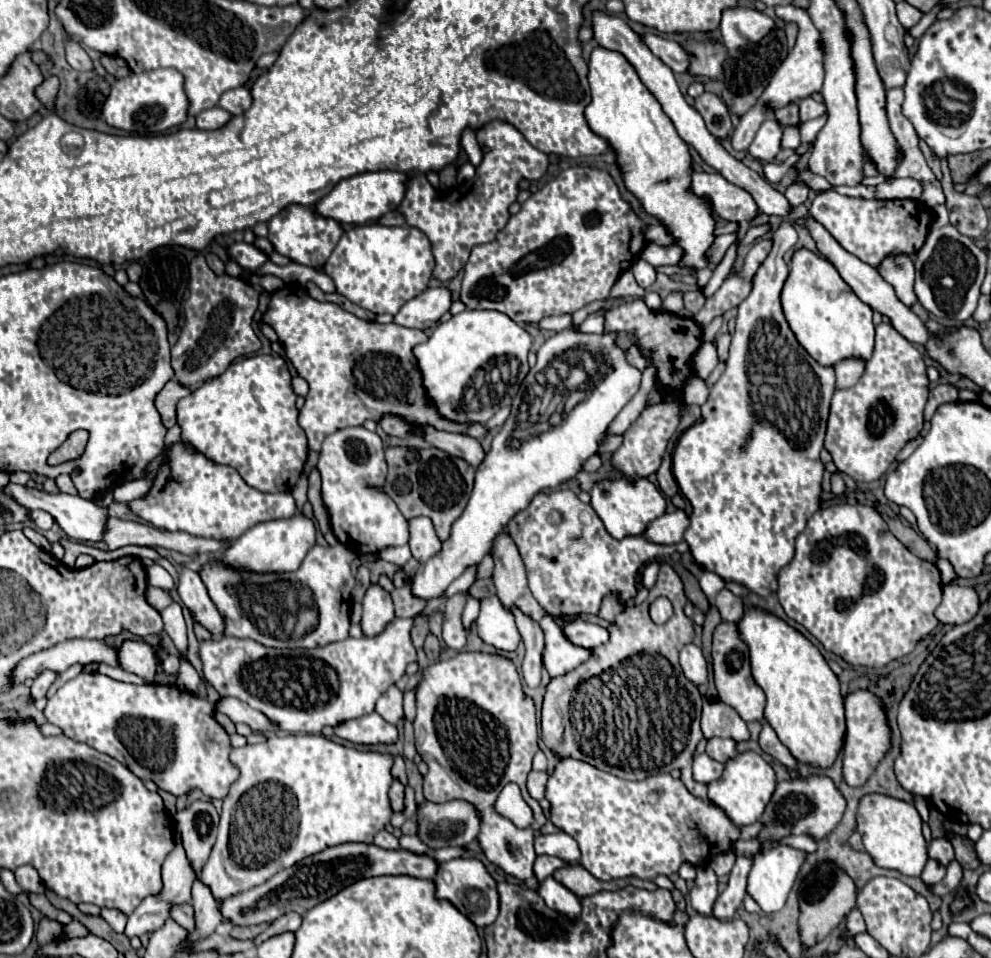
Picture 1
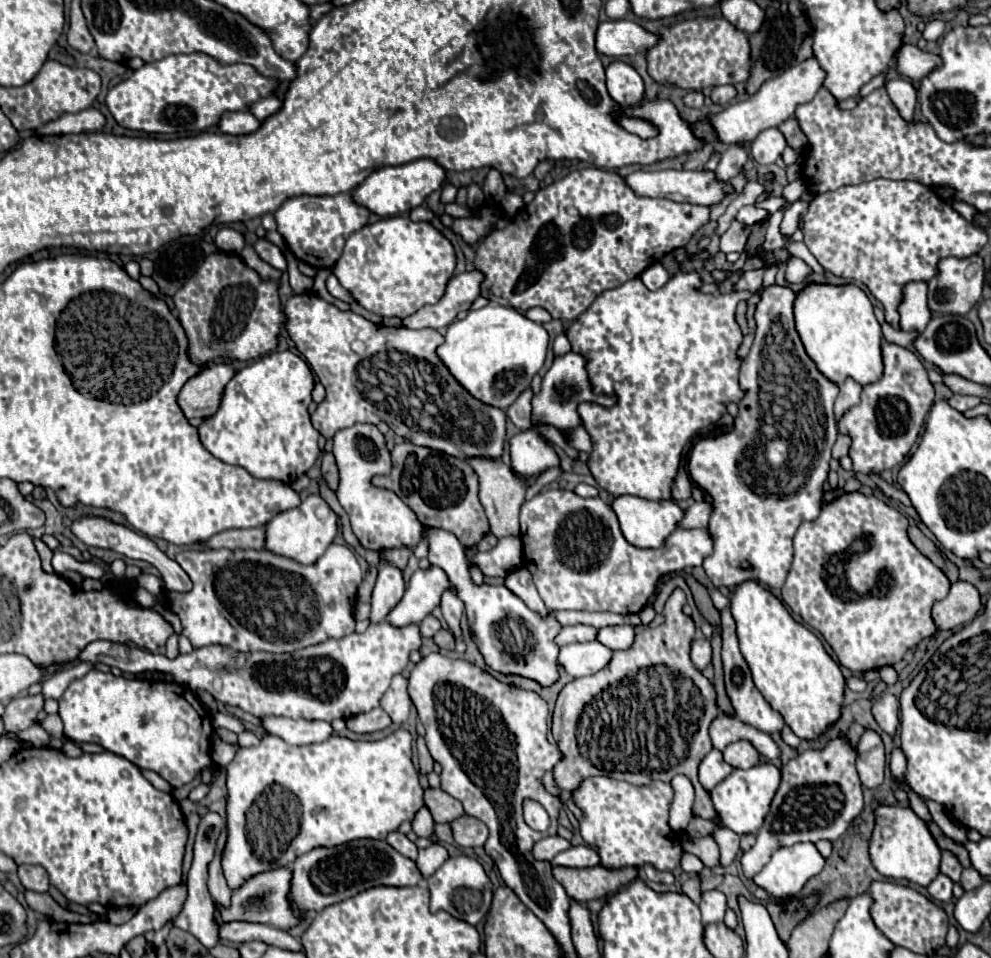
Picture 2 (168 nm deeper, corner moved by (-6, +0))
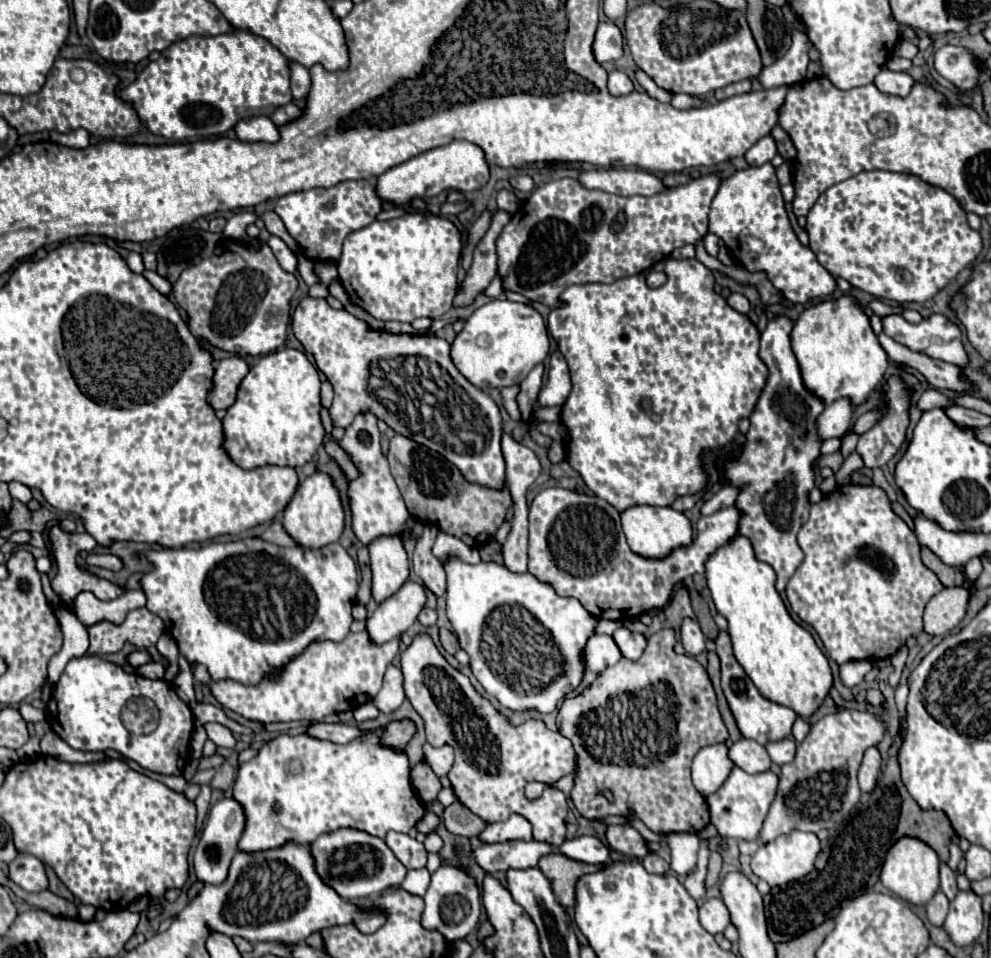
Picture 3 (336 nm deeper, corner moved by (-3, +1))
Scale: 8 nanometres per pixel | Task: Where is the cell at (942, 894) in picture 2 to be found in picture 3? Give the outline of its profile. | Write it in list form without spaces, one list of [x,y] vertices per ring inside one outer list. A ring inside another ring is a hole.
[[[940,891],[936,893],[936,897],[926,905],[926,915],[928,915],[928,921],[934,925],[934,927],[942,927],[944,919],[946,919],[946,913],[948,913],[948,899],[946,895]]]

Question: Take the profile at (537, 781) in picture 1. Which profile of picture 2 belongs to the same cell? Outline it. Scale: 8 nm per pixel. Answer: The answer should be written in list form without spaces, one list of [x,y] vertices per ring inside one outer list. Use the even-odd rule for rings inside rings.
[[[675,588],[663,608],[663,624],[659,628],[641,630],[635,634],[635,642],[627,650],[615,650],[609,664],[583,678],[575,678],[563,686],[559,692],[553,716],[563,720],[563,732],[559,732],[559,752],[561,760],[553,768],[553,780],[559,788],[575,790],[587,776],[611,776],[625,780],[635,786],[645,786],[651,780],[667,780],[685,774],[695,788],[693,814],[713,822],[717,828],[725,828],[717,810],[713,808],[711,794],[699,784],[697,768],[705,754],[713,748],[707,734],[711,720],[717,716],[715,688],[689,660],[689,648],[695,634],[695,624],[689,616],[681,612],[685,606],[685,592]]]

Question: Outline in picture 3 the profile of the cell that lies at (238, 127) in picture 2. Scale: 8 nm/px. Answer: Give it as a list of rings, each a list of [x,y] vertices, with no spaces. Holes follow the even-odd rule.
[[[252,117],[246,121],[240,121],[236,125],[236,135],[240,141],[266,141],[276,143],[280,139],[278,127],[270,121],[270,117]]]

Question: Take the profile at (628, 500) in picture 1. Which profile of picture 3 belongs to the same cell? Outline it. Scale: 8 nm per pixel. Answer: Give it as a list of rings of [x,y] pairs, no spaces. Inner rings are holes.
[[[630,507],[622,513],[622,529],[630,549],[646,559],[664,559],[674,549],[688,547],[692,543],[692,525],[684,513],[670,507]]]

